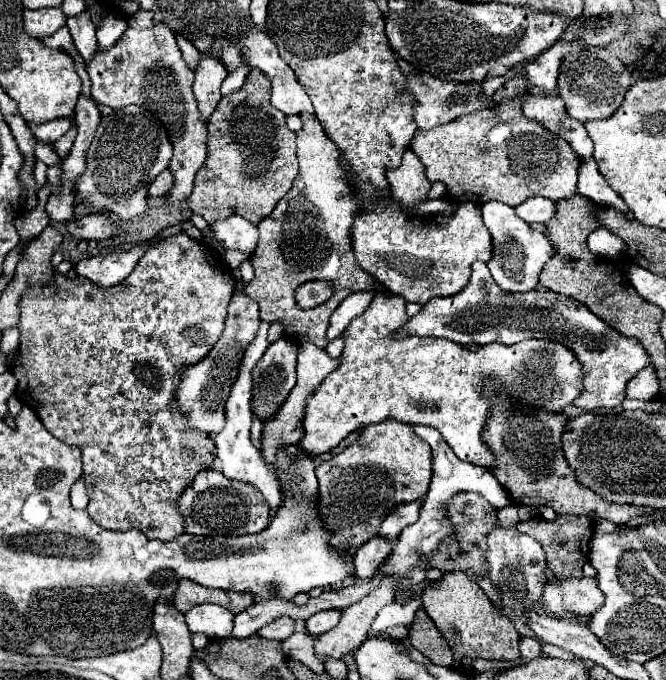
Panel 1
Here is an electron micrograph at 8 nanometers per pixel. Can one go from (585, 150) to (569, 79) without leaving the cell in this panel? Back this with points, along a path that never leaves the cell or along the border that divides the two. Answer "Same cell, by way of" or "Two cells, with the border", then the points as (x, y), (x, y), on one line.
Two cells, with the border (560, 96), (563, 98), (563, 101), (565, 102), (567, 113), (572, 118), (575, 118), (576, 120), (585, 123)

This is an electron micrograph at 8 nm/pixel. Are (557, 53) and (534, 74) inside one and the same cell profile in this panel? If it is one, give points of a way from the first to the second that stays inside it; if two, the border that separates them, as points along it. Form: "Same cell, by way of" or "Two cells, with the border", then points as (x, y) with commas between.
Same cell, by way of (546, 64)

